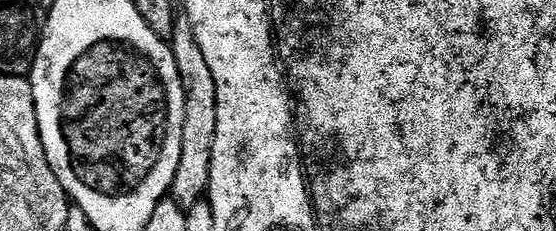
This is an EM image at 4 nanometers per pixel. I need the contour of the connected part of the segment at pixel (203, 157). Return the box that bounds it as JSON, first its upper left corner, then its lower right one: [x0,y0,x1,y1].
[170,16,218,207]

